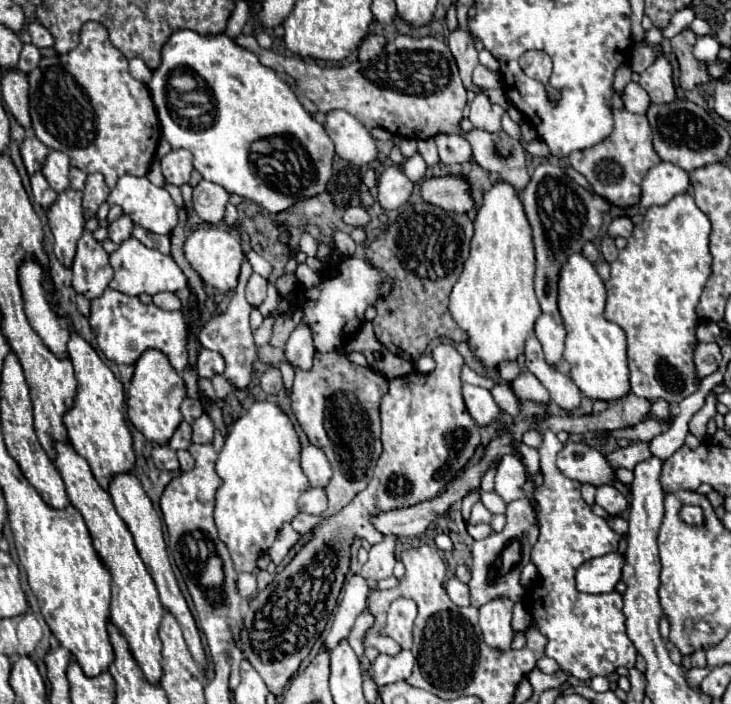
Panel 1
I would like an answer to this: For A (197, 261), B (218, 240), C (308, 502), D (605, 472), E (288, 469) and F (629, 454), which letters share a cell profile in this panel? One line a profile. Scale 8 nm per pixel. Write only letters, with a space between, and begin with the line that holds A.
A B
C
D
E
F

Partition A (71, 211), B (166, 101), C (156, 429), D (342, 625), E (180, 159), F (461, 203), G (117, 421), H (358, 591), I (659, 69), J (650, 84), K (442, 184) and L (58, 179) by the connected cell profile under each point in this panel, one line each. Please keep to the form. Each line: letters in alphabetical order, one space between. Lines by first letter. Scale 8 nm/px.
A
B
C
D H
E
F K
G
I J
L

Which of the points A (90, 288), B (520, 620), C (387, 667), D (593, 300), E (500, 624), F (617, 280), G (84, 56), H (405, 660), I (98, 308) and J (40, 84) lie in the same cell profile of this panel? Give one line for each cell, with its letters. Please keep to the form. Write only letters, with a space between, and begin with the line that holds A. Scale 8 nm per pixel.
A
B
C H
D
E
F
G J
I

